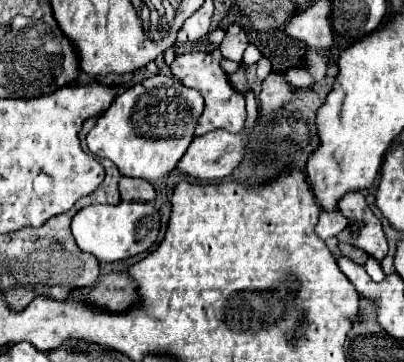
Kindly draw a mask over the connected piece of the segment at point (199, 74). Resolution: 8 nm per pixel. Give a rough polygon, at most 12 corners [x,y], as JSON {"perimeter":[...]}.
{"perimeter":[[218,49],[184,53],[170,73],[204,97],[196,135],[244,127],[244,95]]}

